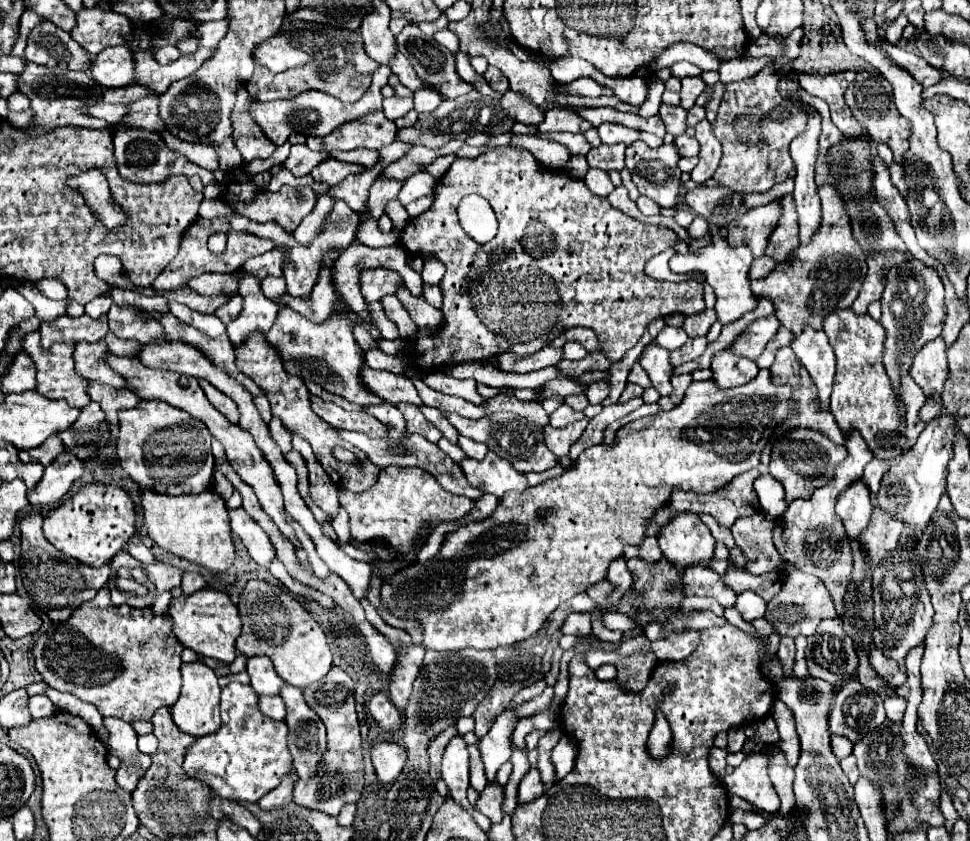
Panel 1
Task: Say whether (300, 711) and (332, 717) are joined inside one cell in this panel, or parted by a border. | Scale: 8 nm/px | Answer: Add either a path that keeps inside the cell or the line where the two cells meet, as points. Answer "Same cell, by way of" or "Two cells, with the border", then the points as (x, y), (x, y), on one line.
Two cells, with the border (300, 780), (308, 781), (315, 779), (319, 775), (320, 766), (323, 764), (324, 756), (328, 749), (326, 725), (304, 700), (303, 689)

